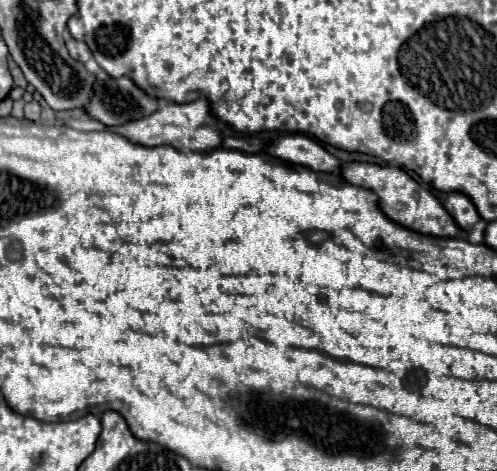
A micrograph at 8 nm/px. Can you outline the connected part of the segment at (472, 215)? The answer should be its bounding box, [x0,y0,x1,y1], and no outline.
[446,192,480,232]

